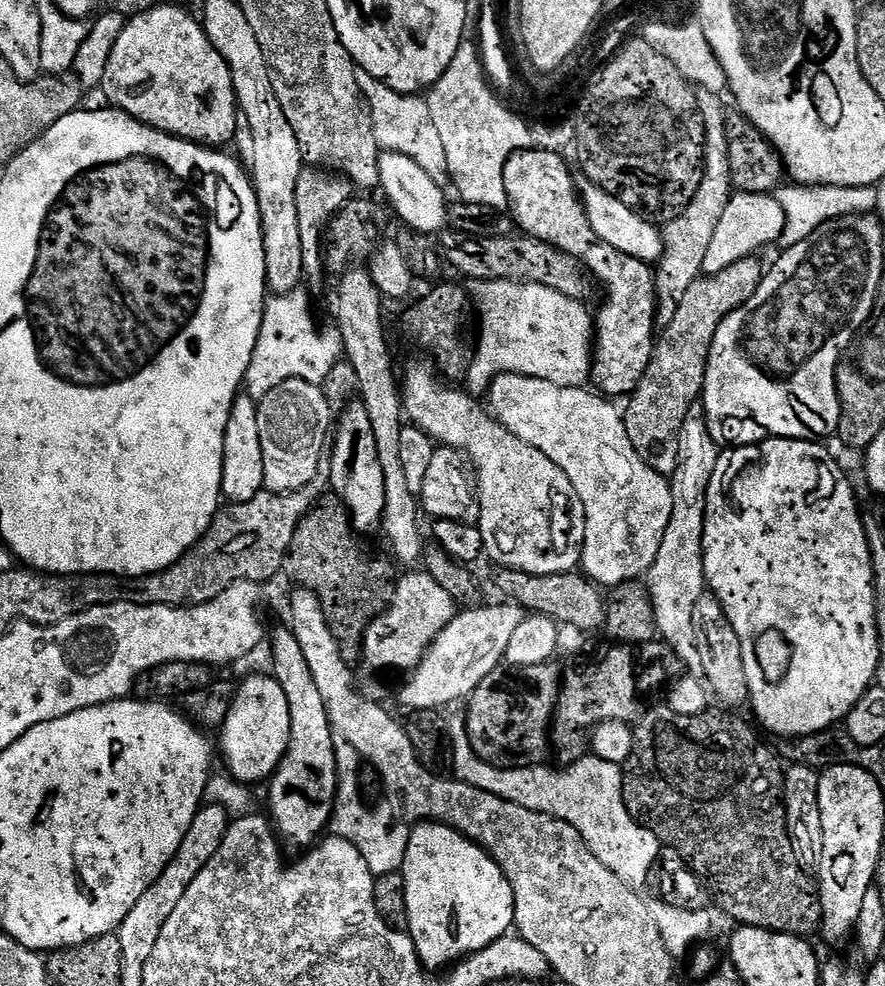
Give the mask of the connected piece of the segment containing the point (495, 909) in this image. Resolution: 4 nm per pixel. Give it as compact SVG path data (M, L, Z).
M424 822L417 828L420 829L411 833L402 869L408 904L406 928L416 942L418 953L429 965L451 965L474 955L513 931L512 923L516 924L518 920L516 892L512 889L511 878L500 869L501 861L463 832L443 822Z

